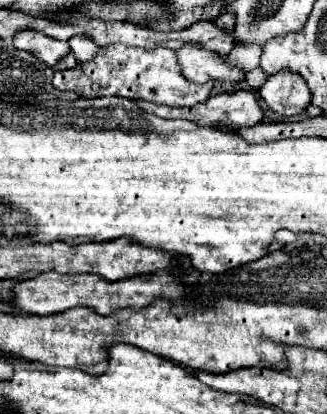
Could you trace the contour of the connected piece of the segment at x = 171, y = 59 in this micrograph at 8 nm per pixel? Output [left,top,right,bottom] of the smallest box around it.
[53,44,215,106]

